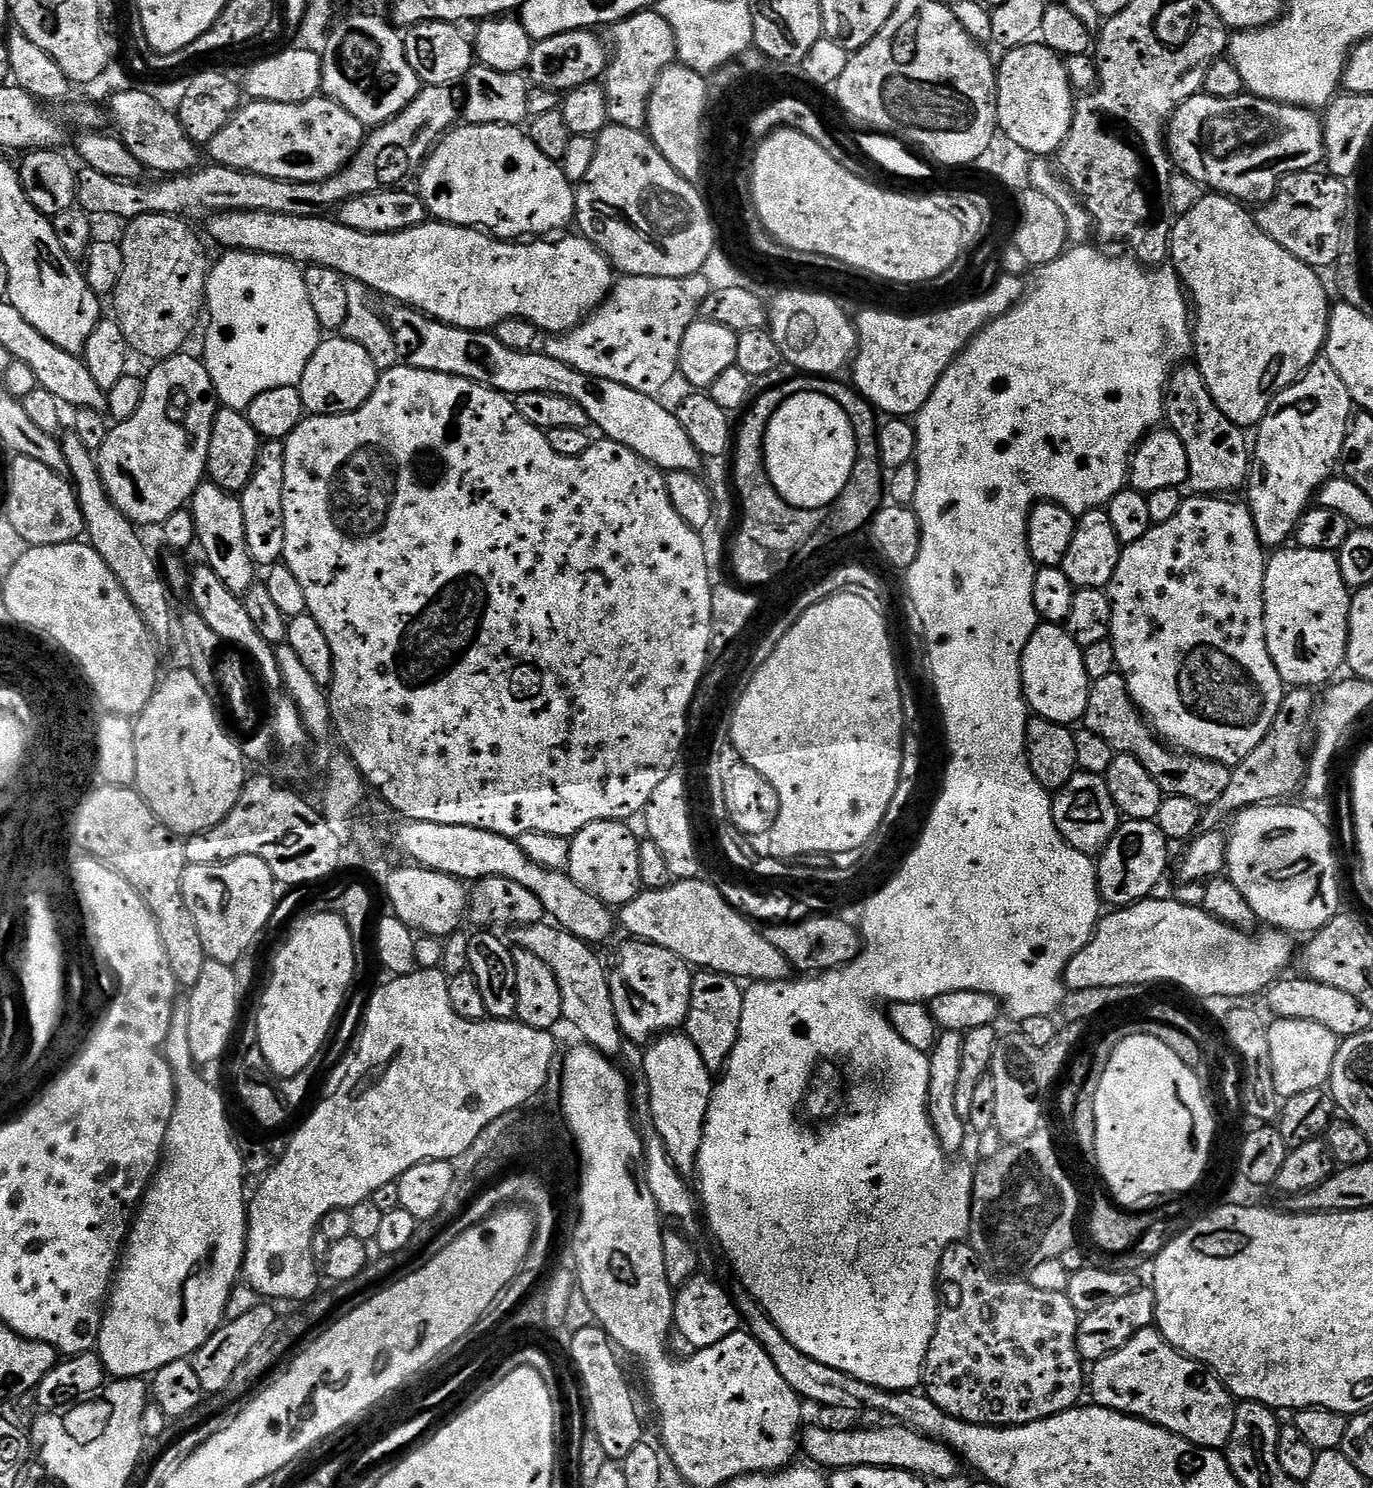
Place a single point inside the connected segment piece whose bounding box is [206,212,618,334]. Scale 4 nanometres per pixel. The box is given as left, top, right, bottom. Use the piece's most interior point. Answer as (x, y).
(466, 277)

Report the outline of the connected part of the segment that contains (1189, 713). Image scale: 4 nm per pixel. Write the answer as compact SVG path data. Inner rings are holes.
M1189 495L1182 502L1178 514L1170 518L1170 522L1153 524L1152 529L1138 542L1121 547L1118 558L1118 570L1114 570L1114 578L1106 589L1108 600L1112 603L1111 641L1116 655L1116 666L1123 676L1130 698L1146 717L1147 723L1163 743L1190 756L1200 756L1204 760L1213 760L1219 764L1235 766L1266 738L1266 730L1274 722L1274 714L1278 714L1278 706L1282 706L1282 698L1286 685L1281 680L1274 662L1270 658L1270 650L1266 646L1266 630L1264 629L1264 565L1266 548L1258 538L1258 530L1254 526L1254 518L1247 503L1235 504L1235 499L1219 496Z

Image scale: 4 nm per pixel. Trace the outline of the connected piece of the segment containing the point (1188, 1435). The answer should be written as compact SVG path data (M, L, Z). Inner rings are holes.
M1155 1327L1143 1328L1126 1346L1095 1361L1090 1368L1091 1403L1157 1424L1199 1448L1224 1450L1234 1430L1234 1397L1217 1376L1171 1348Z

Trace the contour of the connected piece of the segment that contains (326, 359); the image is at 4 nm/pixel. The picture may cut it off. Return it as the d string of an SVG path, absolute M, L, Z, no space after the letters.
M340 334L321 339L318 350L314 350L314 358L306 362L306 374L302 374L298 385L304 411L313 416L337 416L358 410L370 394L374 394L377 379L378 369L358 342L350 342Z

